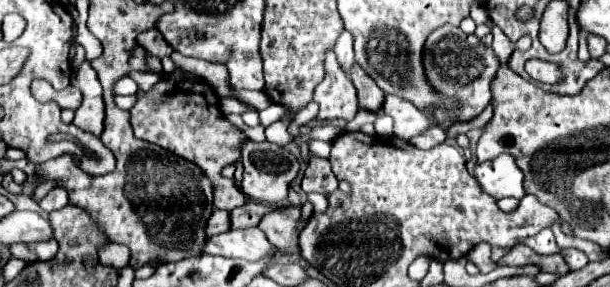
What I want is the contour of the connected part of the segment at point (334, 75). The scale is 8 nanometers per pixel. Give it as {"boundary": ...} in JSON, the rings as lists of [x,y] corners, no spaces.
{"boundary":[[[335,51],[325,53],[325,79],[315,87],[313,99],[319,103],[317,119],[347,119],[351,121],[357,113],[355,87],[341,71]]]}

